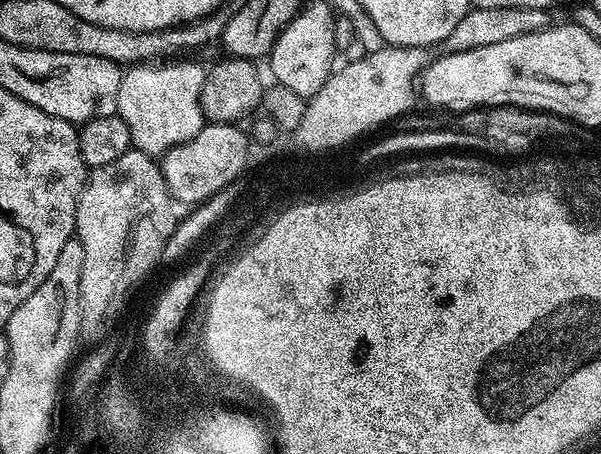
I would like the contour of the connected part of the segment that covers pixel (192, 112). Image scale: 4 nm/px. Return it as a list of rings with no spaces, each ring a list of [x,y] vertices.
[[[181,62],[178,66],[155,66],[157,64],[137,64],[137,72],[143,72],[143,78],[139,82],[141,88],[135,88],[135,96],[143,98],[131,98],[141,100],[137,102],[125,102],[123,106],[117,106],[117,114],[129,126],[129,141],[138,150],[150,156],[164,156],[171,150],[184,147],[199,131],[207,125],[207,119],[201,112],[201,86],[207,77],[206,67],[193,62]]]

